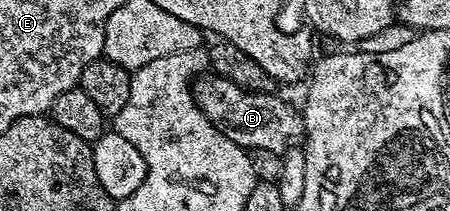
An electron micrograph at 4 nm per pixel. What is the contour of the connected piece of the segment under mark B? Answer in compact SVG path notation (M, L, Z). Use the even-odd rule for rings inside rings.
M207 72L204 78L193 82L195 103L201 108L202 117L206 118L224 139L235 142L242 149L250 152L265 148L265 152L282 155L292 149L295 142L304 137L303 115L287 102L278 98L278 93L258 94L255 90L246 90L229 80L219 77L214 72Z

